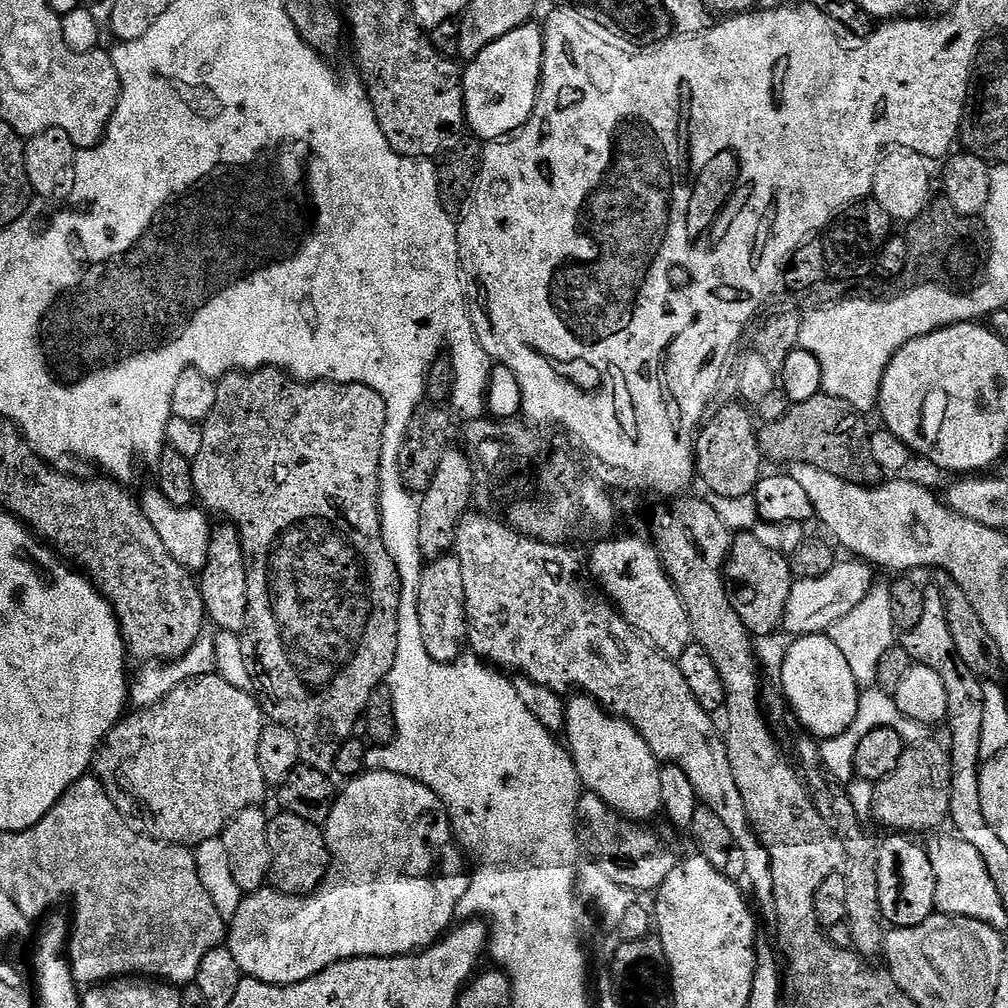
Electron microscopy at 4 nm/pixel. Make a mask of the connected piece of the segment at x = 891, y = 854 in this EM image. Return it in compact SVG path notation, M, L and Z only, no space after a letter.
M892 834L888 841L881 843L880 861L878 862L878 892L881 900L881 914L892 928L909 928L926 922L937 911L936 906L936 875L932 865L929 849L915 844L915 839L904 834Z

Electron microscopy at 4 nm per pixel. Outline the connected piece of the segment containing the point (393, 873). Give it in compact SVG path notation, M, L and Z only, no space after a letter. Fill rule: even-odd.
M365 771L355 779L349 779L344 785L344 793L337 795L332 802L330 818L323 825L324 837L328 839L331 871L327 880L312 893L311 896L288 896L285 892L277 892L271 887L265 886L259 892L245 895L238 906L238 914L226 928L226 946L230 954L234 954L234 962L238 962L241 973L245 977L261 980L267 984L297 984L306 978L316 976L322 970L334 966L343 960L354 958L366 958L367 956L410 956L435 944L453 927L458 913L456 907L468 889L470 879L469 869L464 869L465 853L456 842L456 835L452 833L452 817L448 815L448 809L426 786L422 786L416 780L405 776L399 776L393 772Z

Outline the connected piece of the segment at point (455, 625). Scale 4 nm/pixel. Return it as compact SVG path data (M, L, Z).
M455 555L439 556L437 560L431 561L420 575L418 622L422 622L426 654L430 654L434 662L454 664L465 655L469 647L466 586L462 586L462 566L456 561Z

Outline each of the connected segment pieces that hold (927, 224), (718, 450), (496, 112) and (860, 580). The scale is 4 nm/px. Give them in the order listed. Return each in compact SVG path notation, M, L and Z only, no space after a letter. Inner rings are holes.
M947 206L925 208L921 216L916 217L907 225L906 239L910 258L906 270L898 278L901 289L907 290L916 287L917 284L938 284L951 290L968 290L983 277L990 253L988 237L983 223L975 216L963 216Z
M743 403L728 404L716 413L699 429L696 438L696 474L699 483L704 483L716 496L724 500L740 500L743 496L751 497L756 489L757 477L752 471L759 473L760 442L758 424ZM756 423L756 424L755 424ZM708 424L708 425L707 425Z
M529 22L498 38L467 63L462 74L465 121L477 139L495 142L513 135L528 123L536 105L543 62L543 27Z
M859 558L847 559L841 559L834 566L834 570L830 570L830 574L822 574L822 578L806 578L793 583L790 599L786 601L786 614L782 625L783 631L789 632L789 637L827 633L842 618L846 618L846 614L850 614L850 610L854 610L854 606L858 606L858 602L862 602L866 594L870 594L874 586L873 565Z

